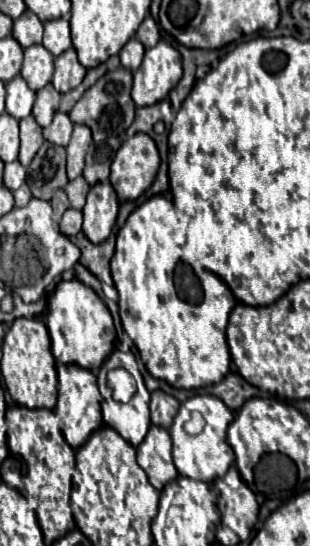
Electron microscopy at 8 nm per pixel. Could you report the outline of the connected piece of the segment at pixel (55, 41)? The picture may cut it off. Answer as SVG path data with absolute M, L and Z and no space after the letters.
M57 18L57 20L45 22L43 46L53 56L59 56L71 48L71 34L69 34L69 20L67 18Z

